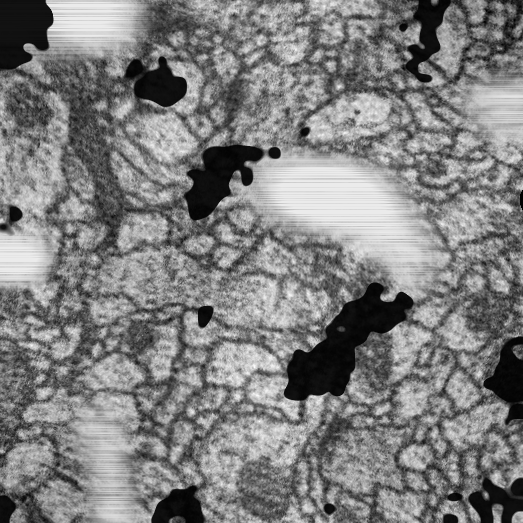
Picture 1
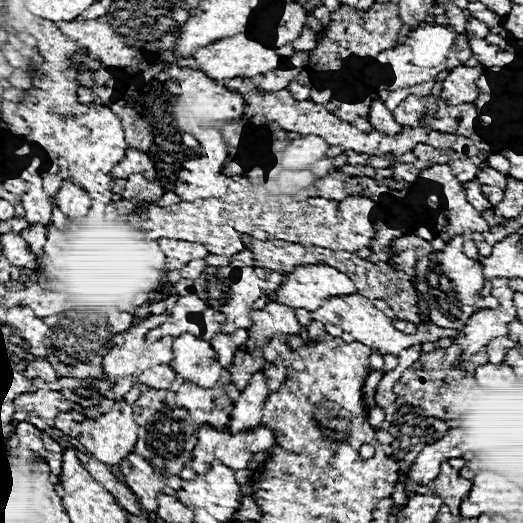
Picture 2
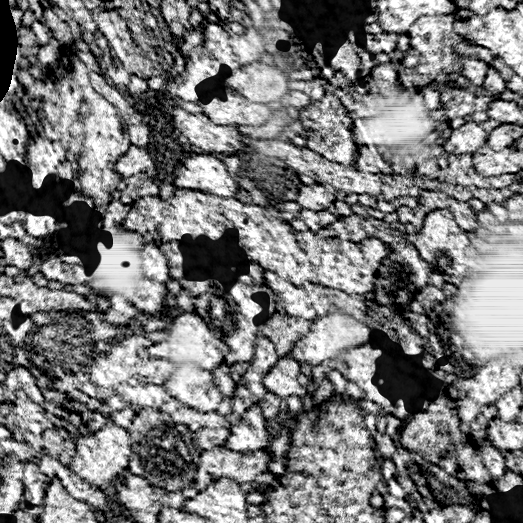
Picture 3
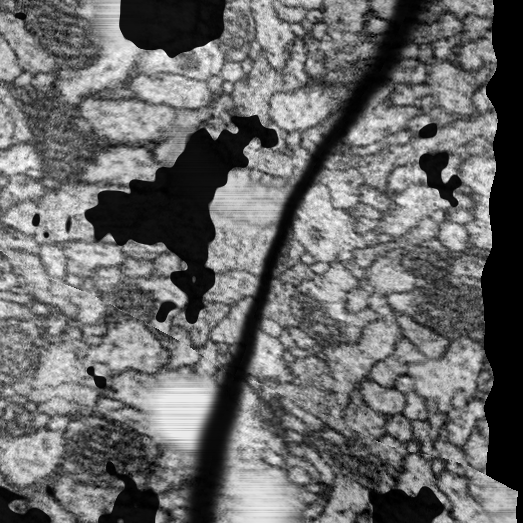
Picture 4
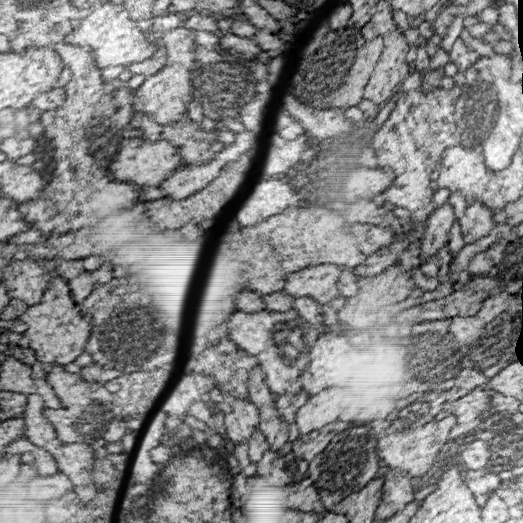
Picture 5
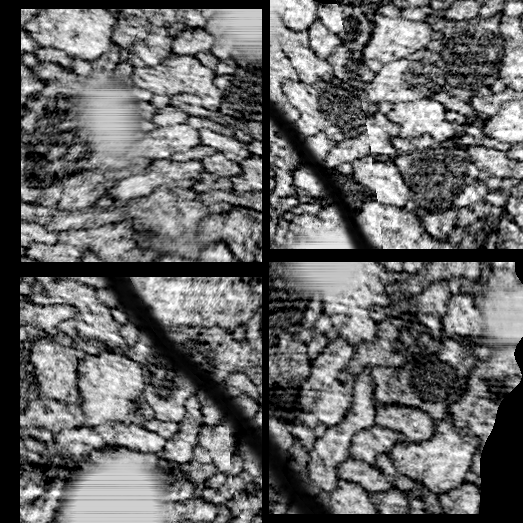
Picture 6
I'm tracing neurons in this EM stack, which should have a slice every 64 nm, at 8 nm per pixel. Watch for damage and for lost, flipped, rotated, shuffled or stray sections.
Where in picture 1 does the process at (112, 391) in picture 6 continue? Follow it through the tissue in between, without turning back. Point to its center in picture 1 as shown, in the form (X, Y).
(116, 372)

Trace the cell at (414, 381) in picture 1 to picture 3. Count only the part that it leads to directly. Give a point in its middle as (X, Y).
(493, 382)

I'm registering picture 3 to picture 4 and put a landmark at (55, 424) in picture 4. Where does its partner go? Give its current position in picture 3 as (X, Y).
(121, 425)

